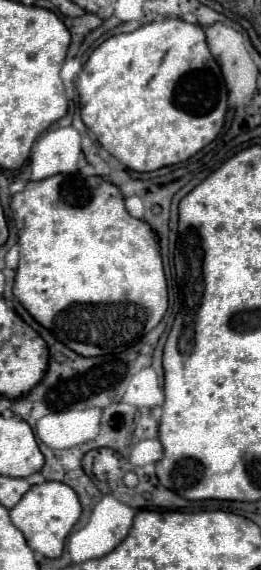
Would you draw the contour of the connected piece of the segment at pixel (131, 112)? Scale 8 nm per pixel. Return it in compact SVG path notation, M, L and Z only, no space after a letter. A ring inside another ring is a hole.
M155 20L129 34L105 40L91 52L75 84L83 124L107 152L135 172L151 172L185 162L219 134L227 114L227 88L207 48L205 32L201 26L185 20Z

